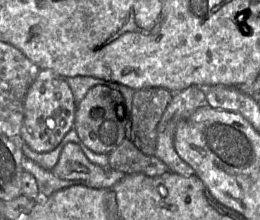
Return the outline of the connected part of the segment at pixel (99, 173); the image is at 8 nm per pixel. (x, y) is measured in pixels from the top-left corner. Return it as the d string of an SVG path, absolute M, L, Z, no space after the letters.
M67 142L51 172L65 180L85 180L104 176L106 169L91 163L78 145Z

